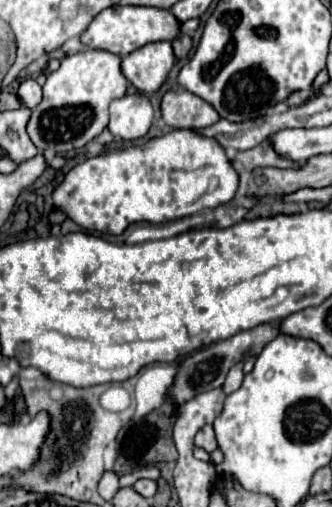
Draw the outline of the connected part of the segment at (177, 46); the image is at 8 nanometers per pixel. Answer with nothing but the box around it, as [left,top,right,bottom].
[172,35,192,59]

